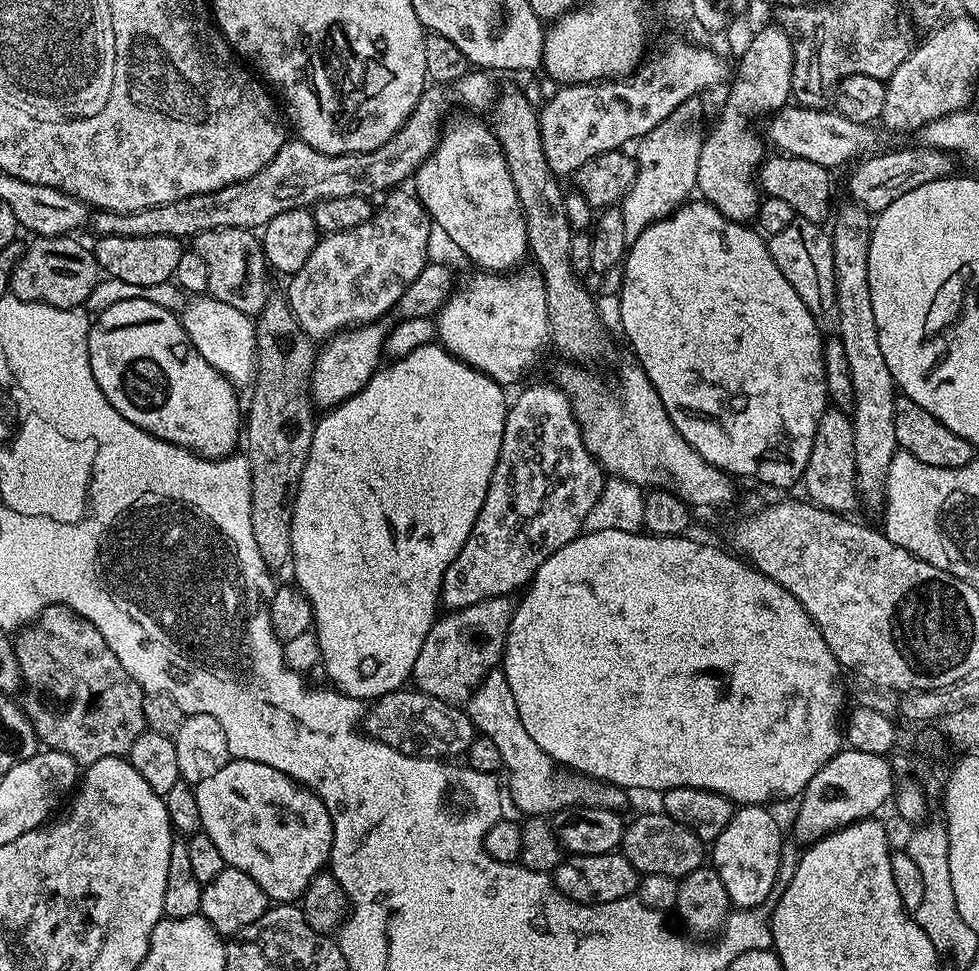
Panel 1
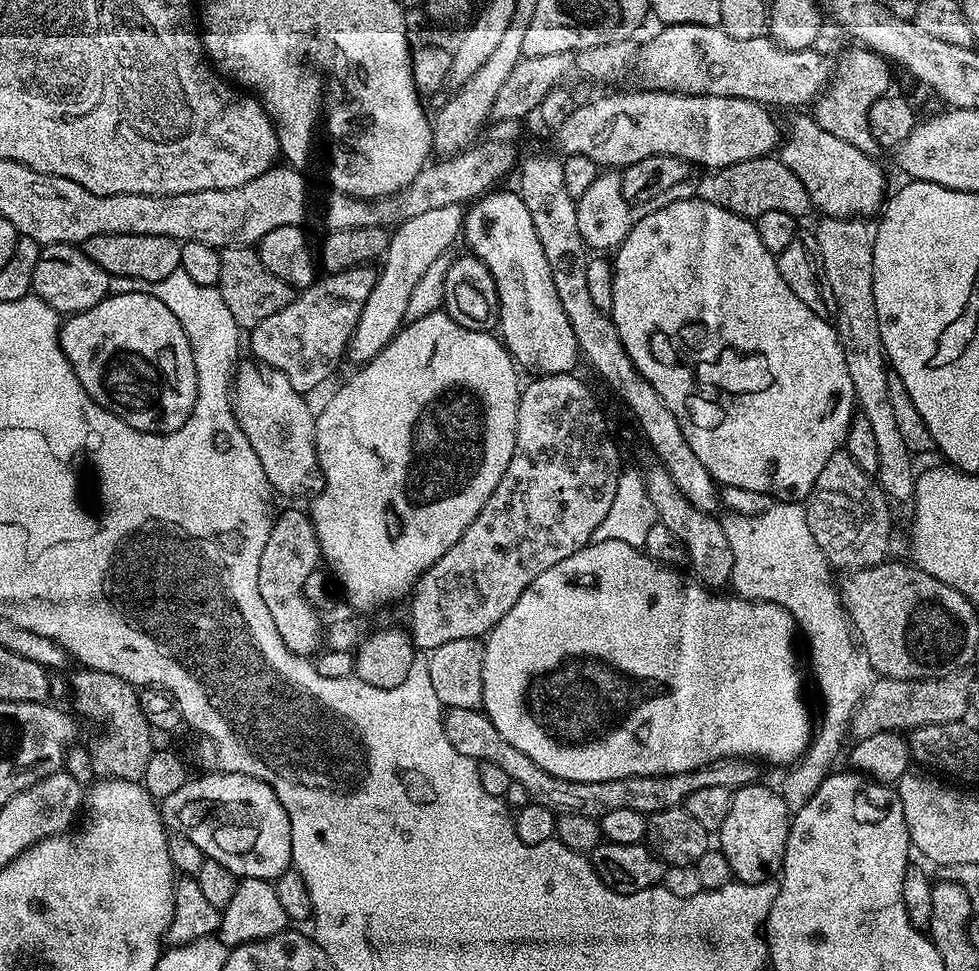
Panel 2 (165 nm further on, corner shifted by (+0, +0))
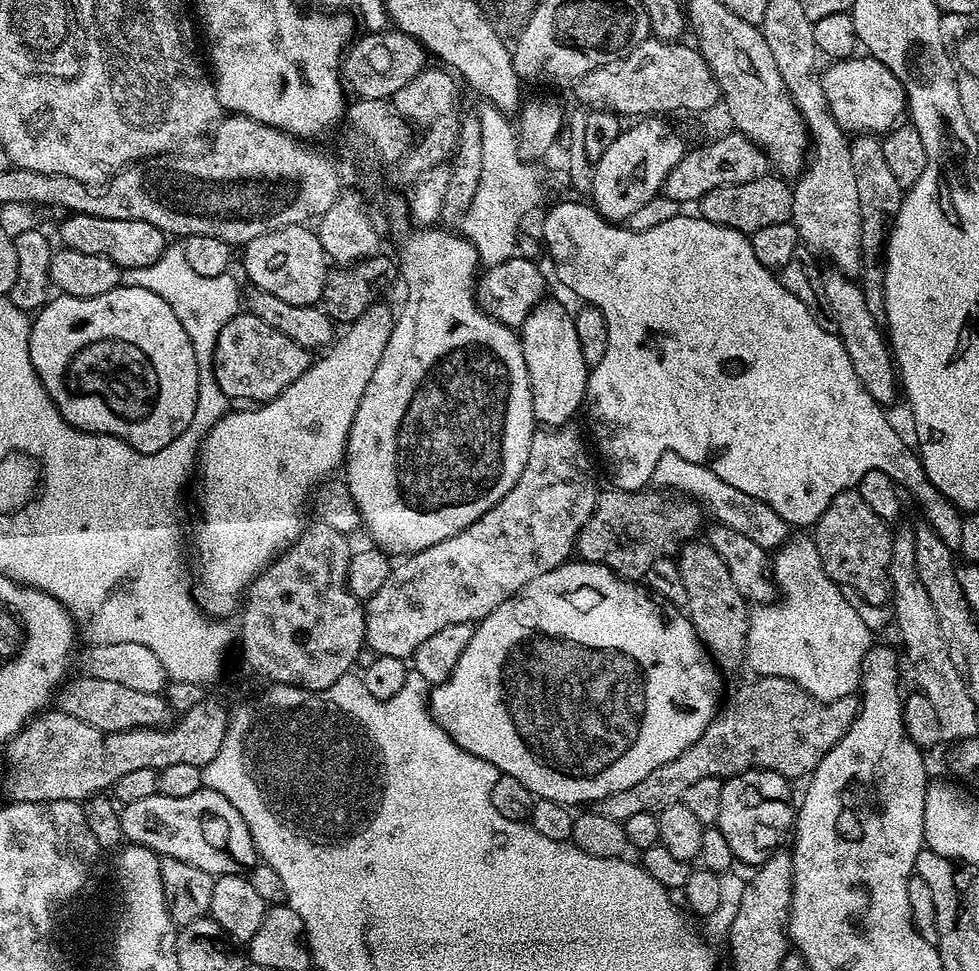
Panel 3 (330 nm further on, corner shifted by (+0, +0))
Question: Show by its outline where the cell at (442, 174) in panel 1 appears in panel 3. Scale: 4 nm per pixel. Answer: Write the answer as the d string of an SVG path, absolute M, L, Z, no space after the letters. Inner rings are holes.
M541 299L536 309L525 318L518 329L520 345L522 346L522 358L526 358L526 370L532 387L532 409L536 415L537 425L551 430L569 423L568 420L580 404L585 403L588 391L589 364L582 358L582 349L578 347L578 330L574 330L574 316L571 311L567 312L556 300Z

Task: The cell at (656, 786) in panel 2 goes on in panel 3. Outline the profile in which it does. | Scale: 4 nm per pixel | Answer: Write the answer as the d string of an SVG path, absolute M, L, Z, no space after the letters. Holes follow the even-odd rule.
M762 676L752 681L754 681L753 684L742 685L733 694L728 709L725 712L724 709L717 711L716 717L708 723L702 736L682 755L674 758L674 762L666 762L666 766L658 766L658 770L646 774L646 778L642 778L642 782L638 782L626 790L606 794L606 798L595 801L594 810L598 814L602 814L602 818L614 818L621 822L639 812L658 814L662 810L666 810L666 806L681 803L688 787L693 782L698 782L698 778L710 778L711 776L727 778L749 772L751 768L765 768L771 772L777 772L788 777L792 782L796 782L799 776L801 778L811 776L818 766L818 762L822 762L825 754L843 738L846 730L850 730L856 717L857 697L851 695L838 701L824 703L814 699L804 689L786 678Z

